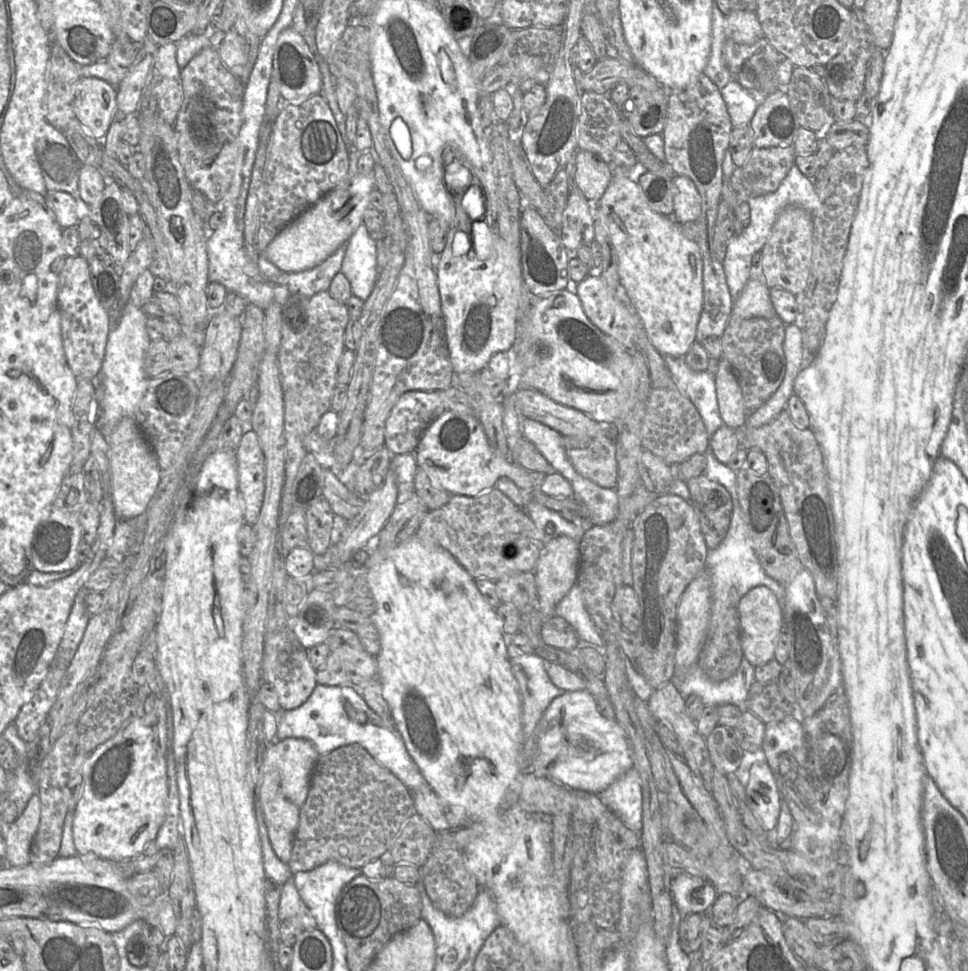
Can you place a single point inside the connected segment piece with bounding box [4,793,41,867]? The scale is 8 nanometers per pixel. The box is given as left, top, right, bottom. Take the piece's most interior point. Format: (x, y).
(19, 835)

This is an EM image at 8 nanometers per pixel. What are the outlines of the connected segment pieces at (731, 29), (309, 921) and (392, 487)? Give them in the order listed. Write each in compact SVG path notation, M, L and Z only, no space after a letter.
M732 11L726 17L725 33L728 40L740 44L753 44L763 38L761 24L755 12Z
M293 878L285 882L280 888L278 917L280 922L286 919L298 919L305 930L317 928L317 922L302 901Z
M390 470L381 486L375 489L366 499L363 509L352 520L348 521L339 535L333 537L333 543L323 555L314 560L315 571L326 568L337 568L347 562L351 555L360 548L364 548L368 540L376 536L388 521L393 512L398 497L398 486L394 473Z

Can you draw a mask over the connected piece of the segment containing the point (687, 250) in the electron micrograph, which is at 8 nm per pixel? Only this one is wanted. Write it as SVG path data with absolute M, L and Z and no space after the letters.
M612 176L593 209L616 250L621 286L651 343L663 356L684 358L696 342L703 306L703 262L699 245L682 233L672 217L651 209L636 177Z

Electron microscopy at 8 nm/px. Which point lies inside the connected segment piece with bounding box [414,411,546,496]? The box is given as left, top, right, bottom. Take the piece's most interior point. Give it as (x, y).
(454, 450)

